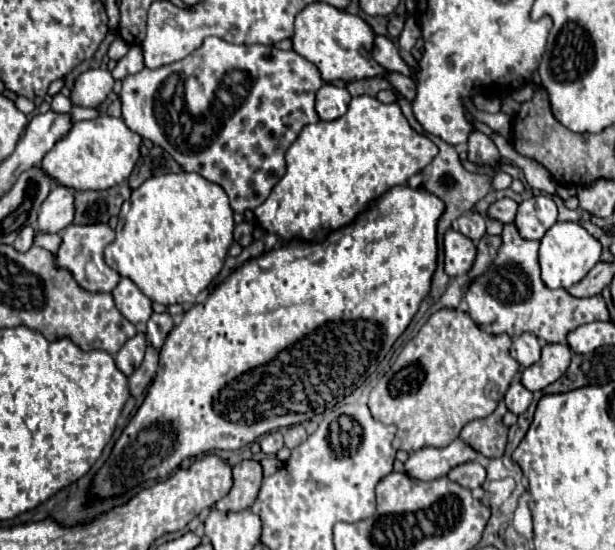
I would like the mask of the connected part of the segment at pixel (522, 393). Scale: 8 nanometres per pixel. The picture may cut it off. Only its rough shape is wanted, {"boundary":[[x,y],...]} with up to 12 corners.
{"boundary":[[513,380],[505,404],[513,414],[523,414],[533,394]]}

